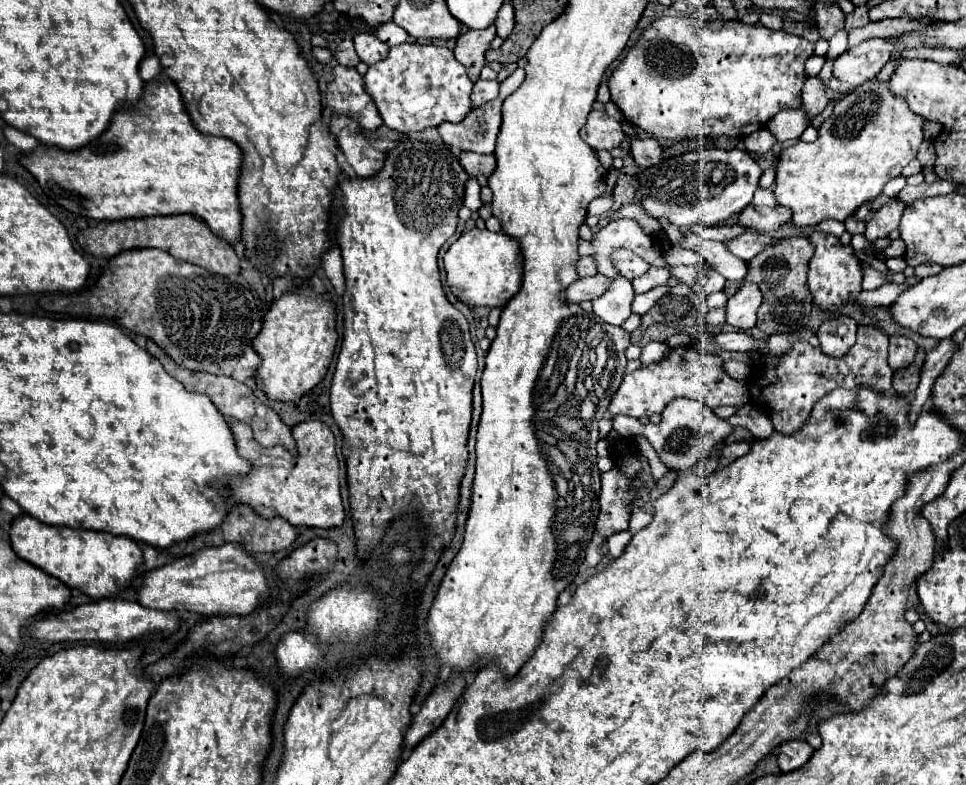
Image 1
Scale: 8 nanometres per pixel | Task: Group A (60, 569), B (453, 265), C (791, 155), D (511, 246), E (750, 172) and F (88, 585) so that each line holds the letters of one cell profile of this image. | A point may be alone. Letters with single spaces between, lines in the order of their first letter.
A F
B D
C
E

